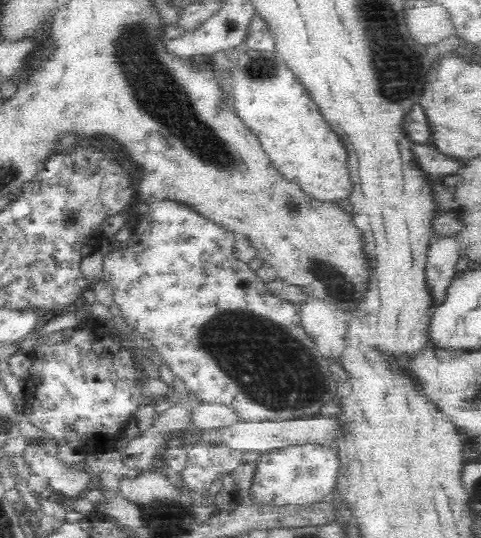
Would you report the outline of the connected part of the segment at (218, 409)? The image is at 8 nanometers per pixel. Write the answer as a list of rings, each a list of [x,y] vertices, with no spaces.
[[[218,402],[205,403],[195,409],[192,417],[194,427],[199,427],[201,430],[228,427],[236,424],[239,419],[237,410],[231,406],[227,406]]]

